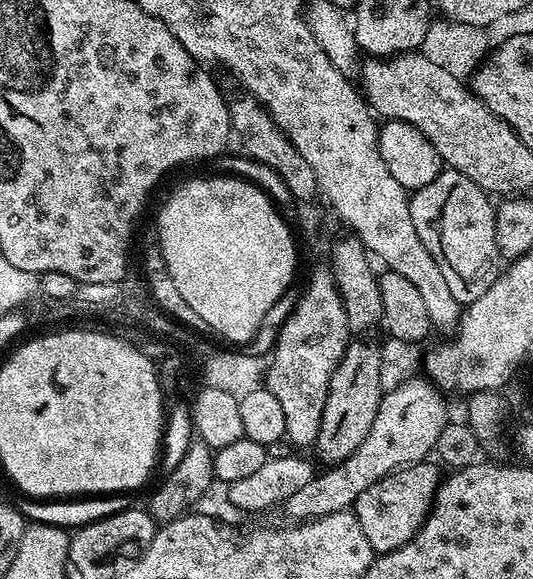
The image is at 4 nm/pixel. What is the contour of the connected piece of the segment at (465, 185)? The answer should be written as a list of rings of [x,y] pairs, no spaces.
[[[442,170],[435,182],[416,189],[410,195],[409,209],[411,222],[415,222],[415,231],[419,233],[419,239],[422,240],[423,246],[427,246],[431,258],[435,258],[443,279],[447,281],[447,287],[450,288],[451,294],[455,294],[457,301],[462,306],[468,306],[475,302],[475,298],[487,294],[487,290],[491,290],[491,282],[495,282],[495,278],[503,271],[503,257],[495,242],[497,210],[490,193],[485,192],[463,173]]]

